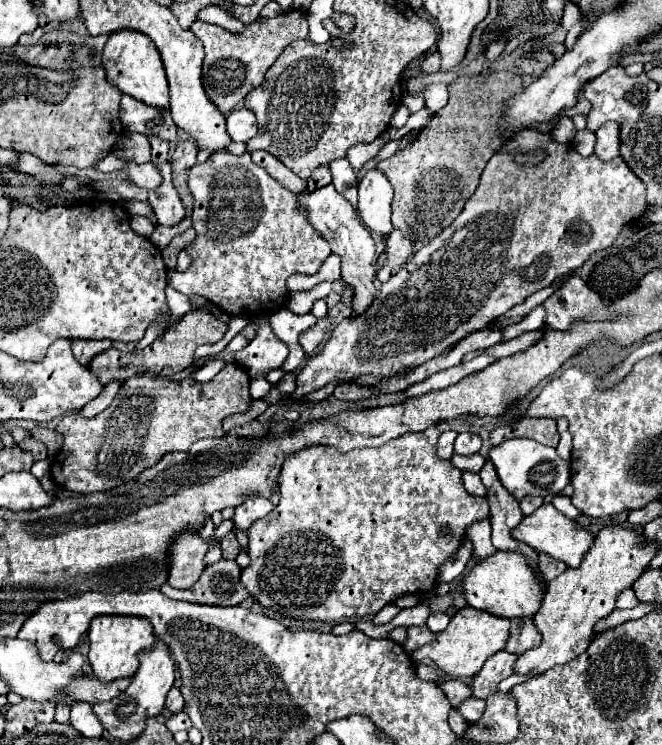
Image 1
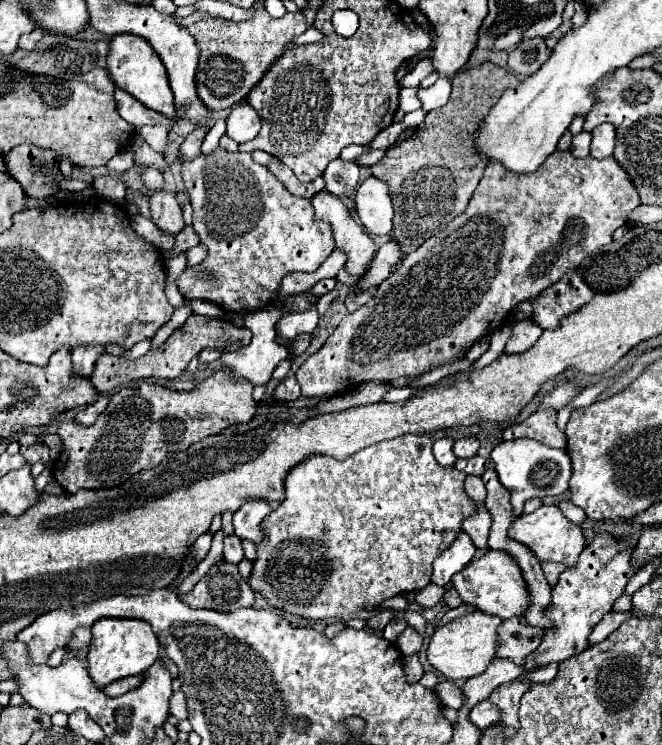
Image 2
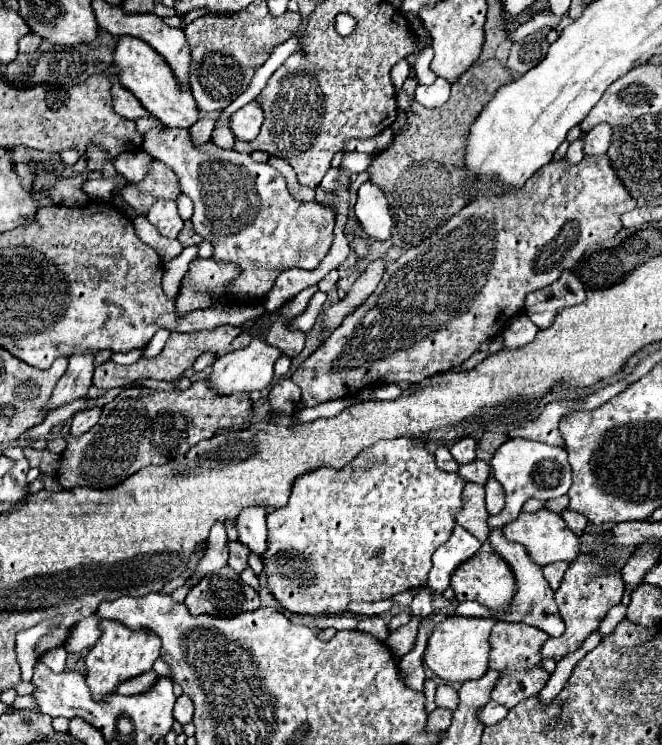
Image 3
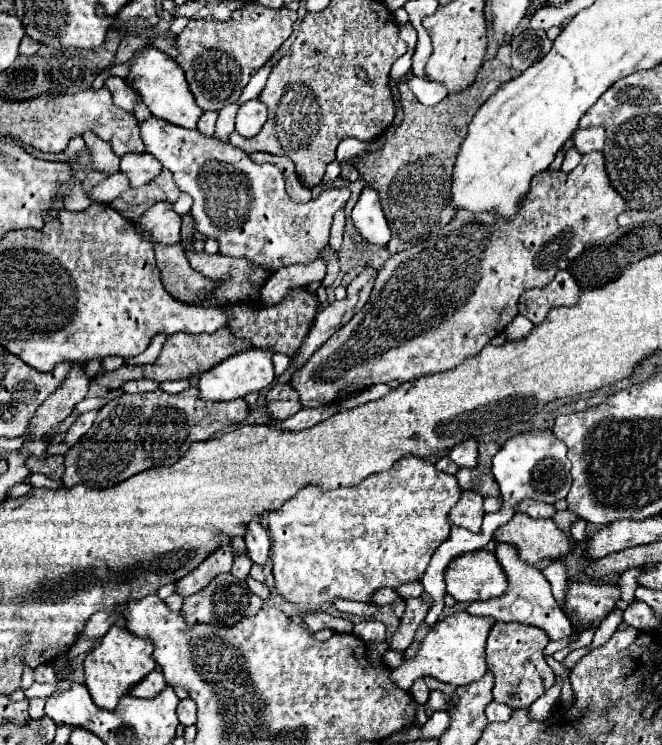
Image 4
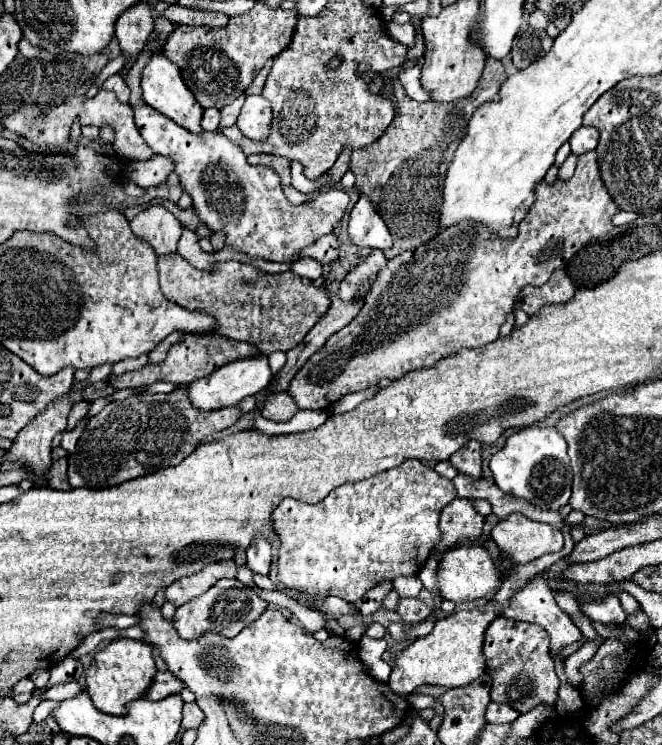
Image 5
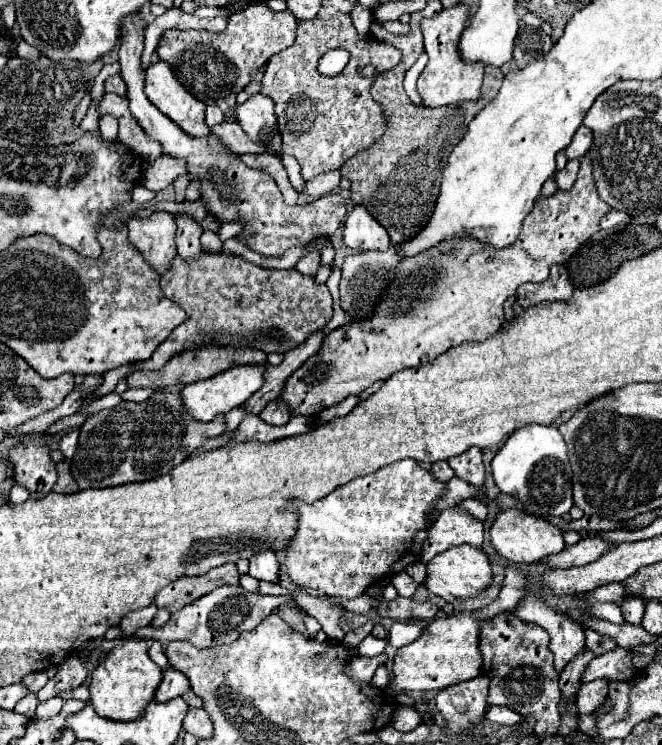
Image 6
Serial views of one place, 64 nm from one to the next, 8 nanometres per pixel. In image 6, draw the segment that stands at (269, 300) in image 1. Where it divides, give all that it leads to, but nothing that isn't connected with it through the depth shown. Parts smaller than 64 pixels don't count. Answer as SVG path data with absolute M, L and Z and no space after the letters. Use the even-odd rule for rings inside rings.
M134 14L124 22L122 44L120 44L120 66L122 66L120 76L128 86L126 96L130 100L130 112L146 130L146 134L156 142L160 142L164 152L188 162L190 178L200 176L202 200L216 218L220 218L222 222L232 222L236 218L242 218L246 222L244 230L236 236L240 242L244 242L248 248L264 256L282 256L292 246L304 246L316 236L328 236L336 232L336 228L344 220L344 196L332 192L306 206L286 206L270 174L248 168L240 160L240 156L226 154L226 146L214 134L206 138L190 138L168 116L158 112L156 106L144 94L144 70L140 66L142 48L144 48L144 22L140 14Z

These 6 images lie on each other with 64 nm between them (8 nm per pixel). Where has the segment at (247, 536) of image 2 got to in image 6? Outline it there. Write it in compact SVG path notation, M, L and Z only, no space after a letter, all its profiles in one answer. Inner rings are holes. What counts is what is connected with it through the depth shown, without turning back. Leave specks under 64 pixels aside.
M262 550L256 556L250 558L250 574L256 580L266 580L266 582L280 582L280 562L270 550Z

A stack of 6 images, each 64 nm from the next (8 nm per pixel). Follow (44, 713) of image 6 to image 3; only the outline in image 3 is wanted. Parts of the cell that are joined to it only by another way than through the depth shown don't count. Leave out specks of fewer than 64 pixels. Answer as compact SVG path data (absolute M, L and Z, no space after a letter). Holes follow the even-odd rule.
M30 695L18 696L13 702L12 707L15 709L28 709L33 712L40 712L38 704Z

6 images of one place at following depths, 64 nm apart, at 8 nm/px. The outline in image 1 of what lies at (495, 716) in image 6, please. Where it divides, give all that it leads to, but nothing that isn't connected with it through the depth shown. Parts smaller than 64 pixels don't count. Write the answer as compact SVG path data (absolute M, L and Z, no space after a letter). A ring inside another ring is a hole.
M468 698L466 702L462 702L458 706L458 712L466 718L466 722L476 724L480 720L480 716L484 714L486 708L486 700L478 700L478 698Z

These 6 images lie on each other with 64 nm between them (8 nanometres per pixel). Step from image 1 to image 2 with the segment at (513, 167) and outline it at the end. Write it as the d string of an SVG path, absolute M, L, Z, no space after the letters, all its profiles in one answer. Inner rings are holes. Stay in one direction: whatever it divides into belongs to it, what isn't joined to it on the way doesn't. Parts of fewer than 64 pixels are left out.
M556 150L554 154L548 156L546 164L542 164L536 172L524 174L524 176L516 176L516 174L504 170L500 164L488 164L486 170L484 170L484 178L480 180L480 184L478 184L478 188L476 188L476 192L474 192L468 208L460 216L456 216L444 230L440 230L432 238L428 238L428 242L420 244L414 252L406 254L400 260L400 264L394 268L394 272L376 288L374 296L364 306L360 306L356 312L348 314L338 324L338 328L330 334L330 338L326 340L326 344L316 354L312 354L312 356L306 358L306 362L296 372L296 380L298 380L300 388L302 388L302 396L306 396L306 398L324 398L326 396L326 398L330 398L330 396L338 396L338 394L348 394L358 384L370 382L370 380L390 382L394 378L404 378L404 376L406 378L416 378L420 374L428 372L430 368L434 368L434 366L438 366L438 364L442 364L442 362L446 362L446 360L450 360L450 358L454 358L458 354L468 352L468 348L476 340L480 340L480 338L492 334L494 330L498 330L502 326L502 320L512 310L516 310L516 306L520 302L534 298L536 294L540 294L542 290L546 290L548 286L552 286L554 282L558 282L566 270L578 268L580 262L586 256L590 256L596 248L610 244L612 242L612 234L620 226L626 224L626 216L636 206L640 206L640 196L638 196L634 184L630 182L630 178L626 176L626 172L620 168L620 164L612 156L610 158L602 158L602 160L586 156L586 158L578 160L570 152Z

